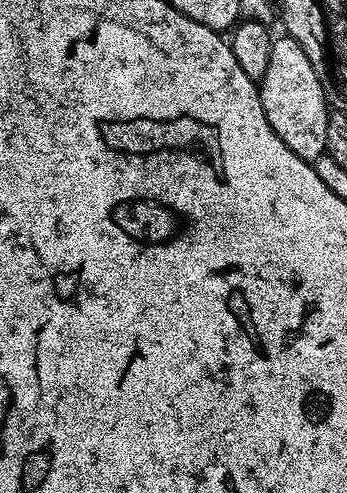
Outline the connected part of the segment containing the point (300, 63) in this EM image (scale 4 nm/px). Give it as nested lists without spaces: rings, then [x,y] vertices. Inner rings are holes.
[[[281,38],[274,39],[272,57],[268,57],[268,70],[260,80],[258,96],[264,117],[268,117],[268,125],[272,125],[276,137],[280,137],[296,157],[313,161],[326,154],[331,108],[326,102],[320,77],[316,77],[316,69],[312,69],[312,61],[308,61],[308,53],[300,49],[295,39]]]

